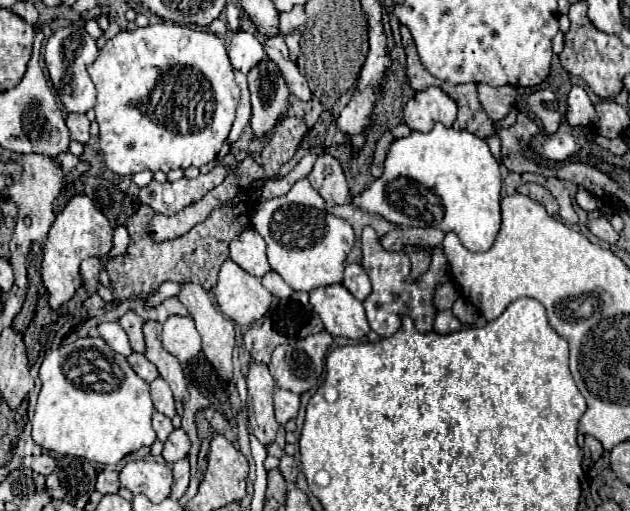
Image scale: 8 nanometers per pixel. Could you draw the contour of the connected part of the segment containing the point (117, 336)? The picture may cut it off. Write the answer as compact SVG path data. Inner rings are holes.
M107 322L107 324L99 324L97 326L99 330L99 336L107 342L109 348L113 348L115 352L123 354L123 356L129 356L133 350L129 346L129 338L125 334L125 330L119 326L119 322Z

